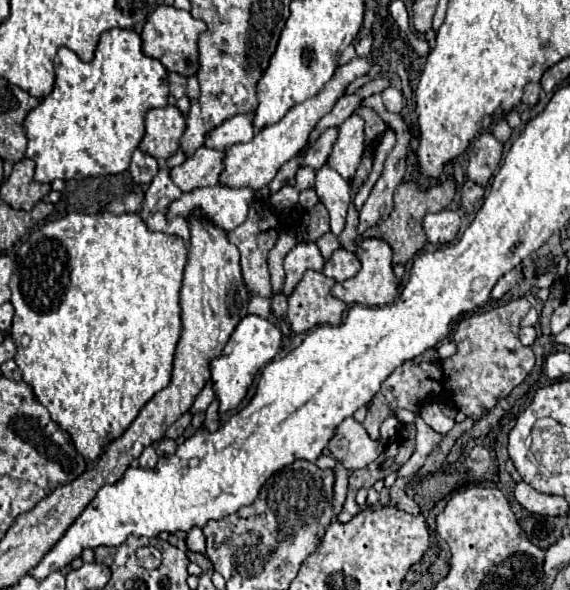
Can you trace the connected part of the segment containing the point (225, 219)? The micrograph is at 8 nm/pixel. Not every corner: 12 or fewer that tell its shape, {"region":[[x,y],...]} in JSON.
{"region":[[224,184],[182,194],[168,218],[200,208],[230,232],[246,220],[256,190]]}

